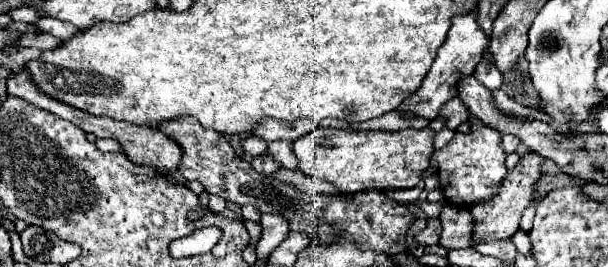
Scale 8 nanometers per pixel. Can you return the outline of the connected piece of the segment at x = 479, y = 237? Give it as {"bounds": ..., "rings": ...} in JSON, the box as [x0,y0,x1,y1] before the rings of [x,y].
{"bounds":[469,153,543,241],"rings":[[[537,153],[525,155],[517,163],[517,167],[505,175],[505,181],[501,181],[501,189],[497,189],[497,197],[491,197],[489,201],[481,201],[477,205],[471,205],[469,211],[471,211],[473,221],[475,221],[475,229],[473,229],[473,239],[475,241],[509,239],[519,231],[521,213],[533,201],[535,185],[541,177],[541,163],[543,163],[543,157],[539,157]]]}

